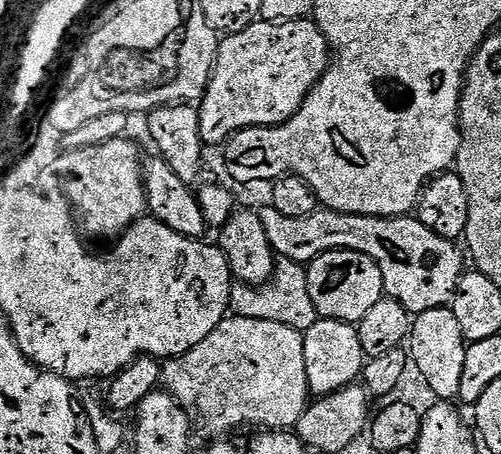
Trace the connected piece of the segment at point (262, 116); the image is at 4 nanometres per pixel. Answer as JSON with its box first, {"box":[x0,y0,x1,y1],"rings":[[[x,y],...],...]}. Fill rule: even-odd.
{"box":[199,18,330,146],"rings":[[[309,18],[292,20],[286,24],[273,24],[269,20],[258,19],[257,23],[247,26],[247,30],[224,37],[217,46],[217,61],[213,64],[213,76],[199,101],[202,144],[221,146],[236,132],[284,124],[300,110],[305,99],[309,97],[309,91],[316,86],[330,63],[329,43],[326,42],[319,26]]]}

